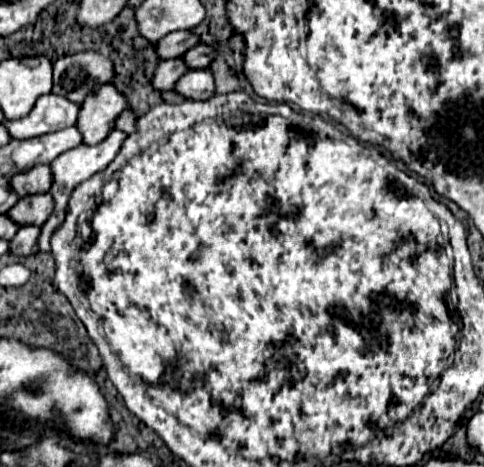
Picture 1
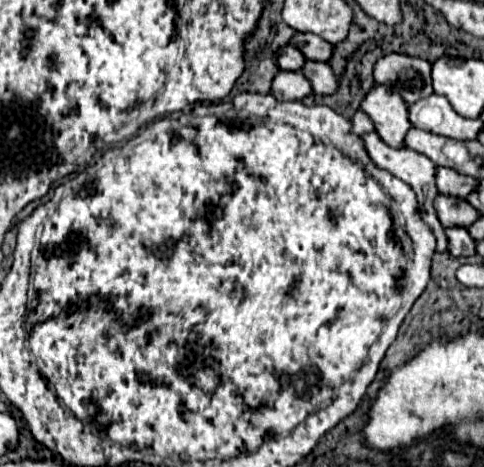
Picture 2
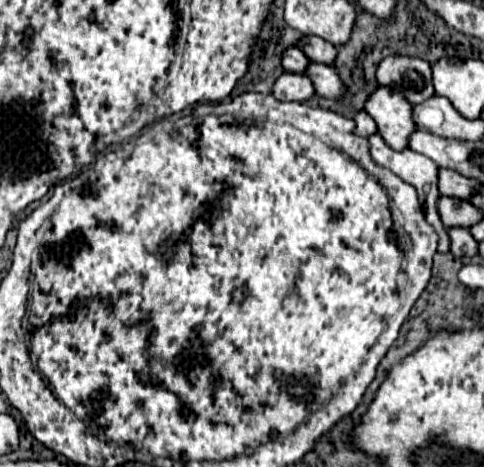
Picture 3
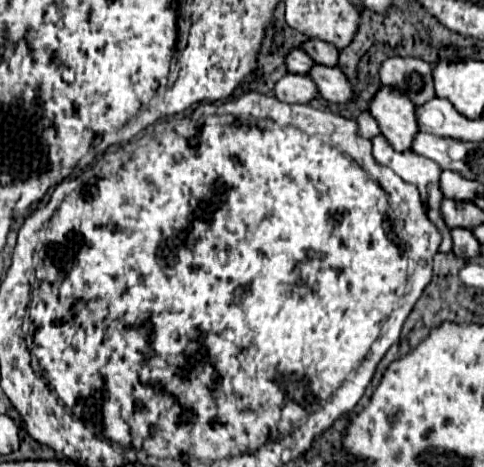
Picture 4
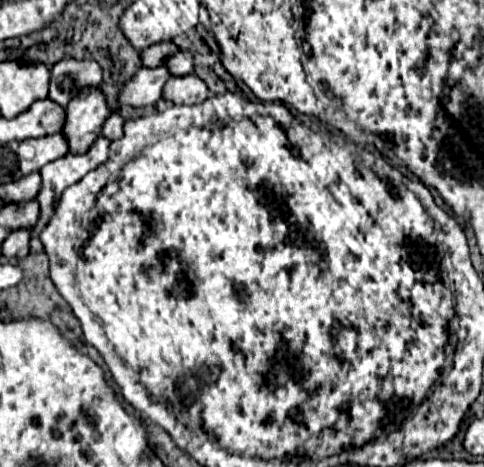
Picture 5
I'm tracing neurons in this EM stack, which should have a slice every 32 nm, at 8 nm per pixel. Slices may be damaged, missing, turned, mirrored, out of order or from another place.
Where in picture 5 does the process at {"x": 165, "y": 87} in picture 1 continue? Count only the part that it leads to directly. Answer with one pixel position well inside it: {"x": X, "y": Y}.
{"x": 145, "y": 89}

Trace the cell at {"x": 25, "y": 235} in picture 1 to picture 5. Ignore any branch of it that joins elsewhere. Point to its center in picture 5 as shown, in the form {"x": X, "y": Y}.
{"x": 15, "y": 245}

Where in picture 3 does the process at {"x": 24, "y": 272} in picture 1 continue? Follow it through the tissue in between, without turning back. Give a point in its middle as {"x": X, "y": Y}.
{"x": 471, "y": 276}

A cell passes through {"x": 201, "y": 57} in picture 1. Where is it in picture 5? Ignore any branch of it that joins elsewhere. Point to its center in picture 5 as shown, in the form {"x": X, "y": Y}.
{"x": 181, "y": 64}

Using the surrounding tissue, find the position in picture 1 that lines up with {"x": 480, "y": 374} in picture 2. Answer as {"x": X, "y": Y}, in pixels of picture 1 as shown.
{"x": 3, "y": 374}

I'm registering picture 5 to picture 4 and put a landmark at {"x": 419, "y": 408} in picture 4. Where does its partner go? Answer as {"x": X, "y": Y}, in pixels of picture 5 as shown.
{"x": 64, "y": 408}

